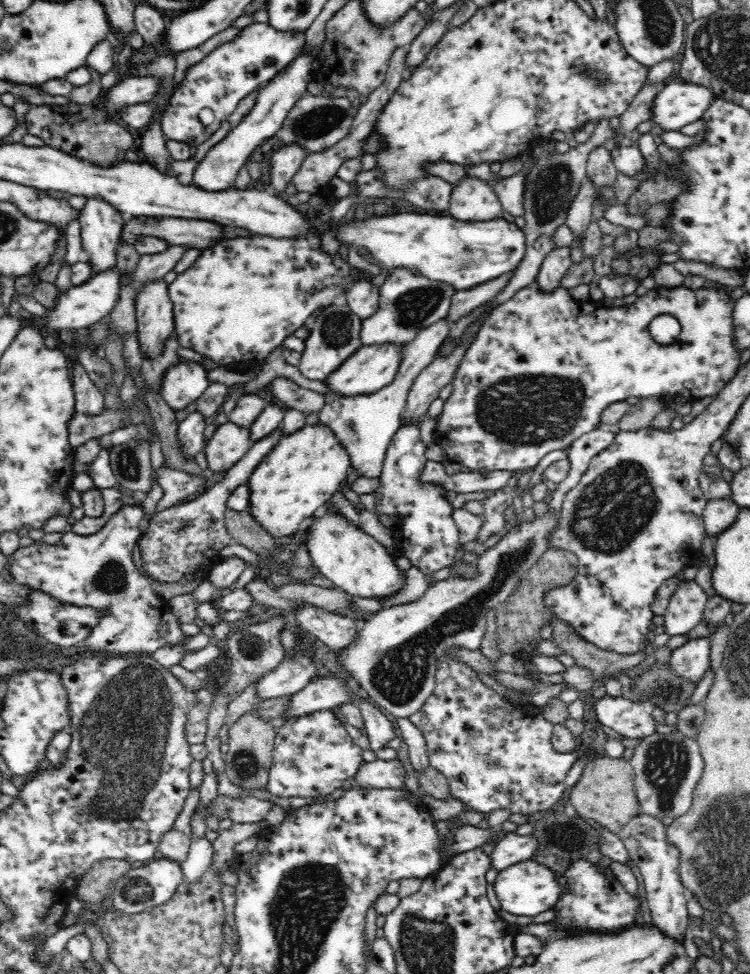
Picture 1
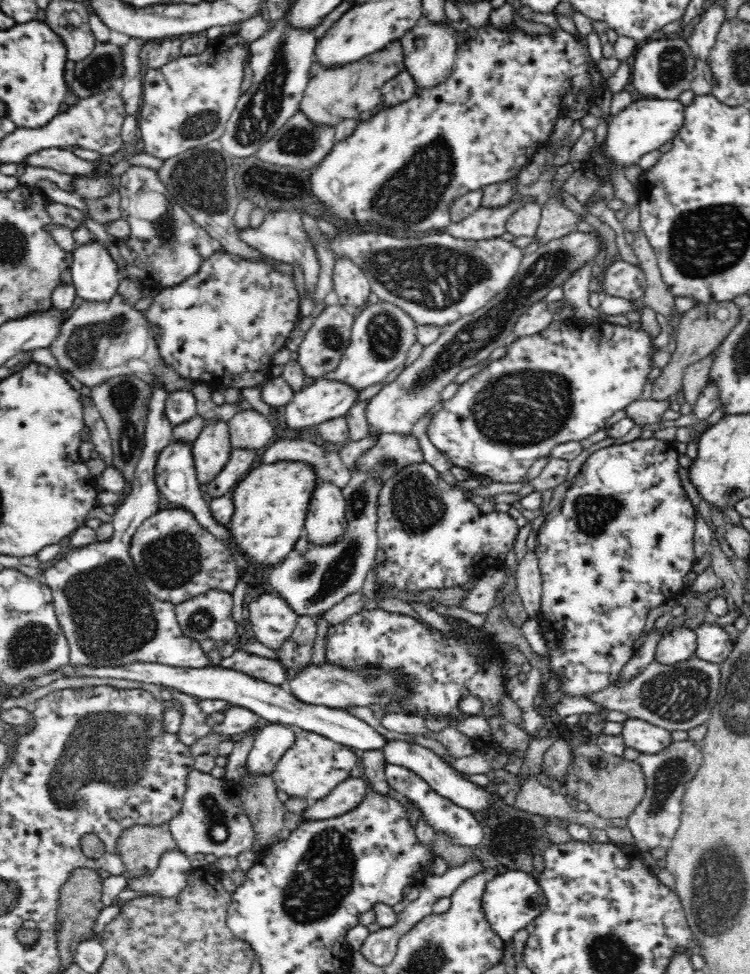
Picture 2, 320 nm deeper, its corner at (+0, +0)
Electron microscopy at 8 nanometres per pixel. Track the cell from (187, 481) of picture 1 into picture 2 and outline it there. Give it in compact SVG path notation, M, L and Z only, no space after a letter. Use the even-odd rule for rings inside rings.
M301 437L291 440L279 438L268 445L262 462L272 464L280 461L302 462L314 467L318 480L327 481L344 489L351 479L351 470L344 465L338 452L328 450Z

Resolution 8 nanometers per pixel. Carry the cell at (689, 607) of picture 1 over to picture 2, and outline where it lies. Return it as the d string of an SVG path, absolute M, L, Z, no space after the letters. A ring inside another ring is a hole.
M674 625L656 648L655 660L660 665L676 665L688 660L697 649L697 634L690 627Z

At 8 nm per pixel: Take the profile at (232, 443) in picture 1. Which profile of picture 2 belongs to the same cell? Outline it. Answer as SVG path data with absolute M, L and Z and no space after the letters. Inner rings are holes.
M217 421L206 425L191 445L199 486L203 488L218 473L228 470L227 462L233 450L227 423Z

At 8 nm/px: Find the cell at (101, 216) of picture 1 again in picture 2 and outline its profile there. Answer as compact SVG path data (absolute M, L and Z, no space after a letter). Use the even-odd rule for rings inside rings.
M92 241L75 247L69 267L76 296L88 302L108 302L118 293L122 277L104 246Z

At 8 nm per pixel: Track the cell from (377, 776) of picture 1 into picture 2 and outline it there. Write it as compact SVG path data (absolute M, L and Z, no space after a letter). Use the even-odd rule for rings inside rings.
M363 776L348 777L324 798L310 802L301 817L306 822L320 822L338 818L356 808L364 800L368 791L368 784Z

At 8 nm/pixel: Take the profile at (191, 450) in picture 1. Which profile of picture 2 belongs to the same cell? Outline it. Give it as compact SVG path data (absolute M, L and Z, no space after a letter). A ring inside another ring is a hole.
M172 441L168 446L164 446L156 462L155 482L160 496L168 500L171 504L186 509L192 516L205 528L208 529L216 538L223 540L228 546L234 548L234 543L230 541L228 527L216 523L210 515L208 509L209 501L205 498L203 488L199 486L196 479L196 469L194 469L194 459L192 458L192 445L190 443L178 443Z

